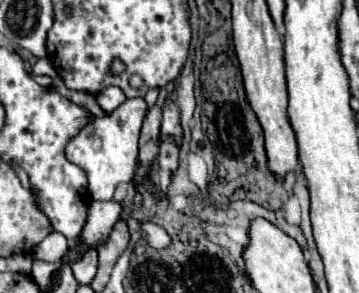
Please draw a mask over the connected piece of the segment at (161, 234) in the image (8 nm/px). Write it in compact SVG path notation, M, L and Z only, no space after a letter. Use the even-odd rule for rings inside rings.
M141 222L139 228L141 228L141 232L143 232L143 236L145 236L145 240L147 240L147 244L151 248L159 250L159 248L165 248L171 242L169 234L161 226L157 226L153 222Z

